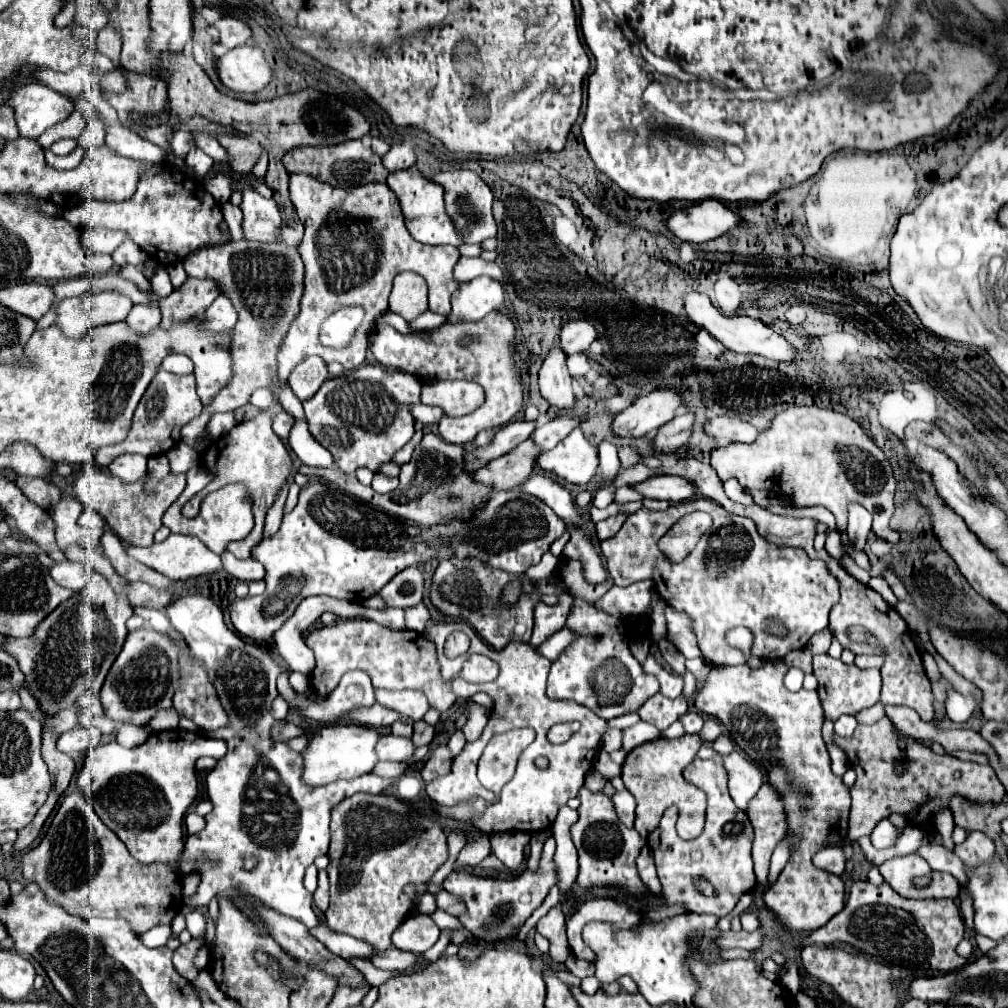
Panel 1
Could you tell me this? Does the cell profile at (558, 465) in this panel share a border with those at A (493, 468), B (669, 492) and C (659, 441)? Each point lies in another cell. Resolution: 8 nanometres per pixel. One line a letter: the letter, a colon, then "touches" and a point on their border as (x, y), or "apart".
A: touches (535, 461)
B: apart
C: apart

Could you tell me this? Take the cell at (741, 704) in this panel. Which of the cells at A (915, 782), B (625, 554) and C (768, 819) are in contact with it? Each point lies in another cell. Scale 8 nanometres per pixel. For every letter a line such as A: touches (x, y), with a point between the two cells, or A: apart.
A: touches (851, 802)
B: touches (735, 664)
C: touches (782, 805)

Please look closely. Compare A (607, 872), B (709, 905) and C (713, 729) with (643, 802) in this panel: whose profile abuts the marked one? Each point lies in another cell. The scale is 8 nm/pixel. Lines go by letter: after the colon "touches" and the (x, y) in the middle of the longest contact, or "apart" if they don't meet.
A: touches (638, 833)
B: touches (677, 807)
C: touches (700, 738)

